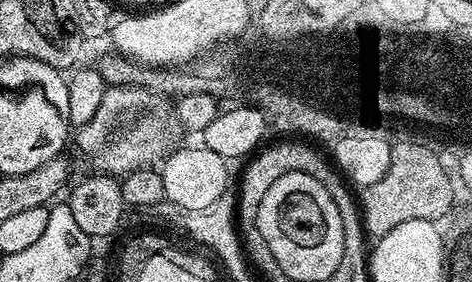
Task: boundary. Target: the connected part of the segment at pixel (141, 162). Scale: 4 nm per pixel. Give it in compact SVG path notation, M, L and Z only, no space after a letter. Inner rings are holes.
M139 83L113 85L105 91L105 96L101 98L101 108L93 114L89 123L78 126L73 137L74 144L75 141L79 144L80 155L91 168L89 170L122 179L138 169L158 166L172 152L176 144L175 110L162 92L159 94L155 91Z

